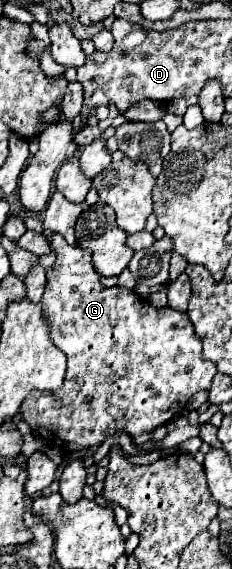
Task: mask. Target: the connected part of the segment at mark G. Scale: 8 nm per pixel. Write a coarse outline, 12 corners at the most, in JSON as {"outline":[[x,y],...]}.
{"outline":[[50,236],[40,300],[68,356],[20,412],[70,452],[146,444],[216,366],[186,312],[104,288]]}

